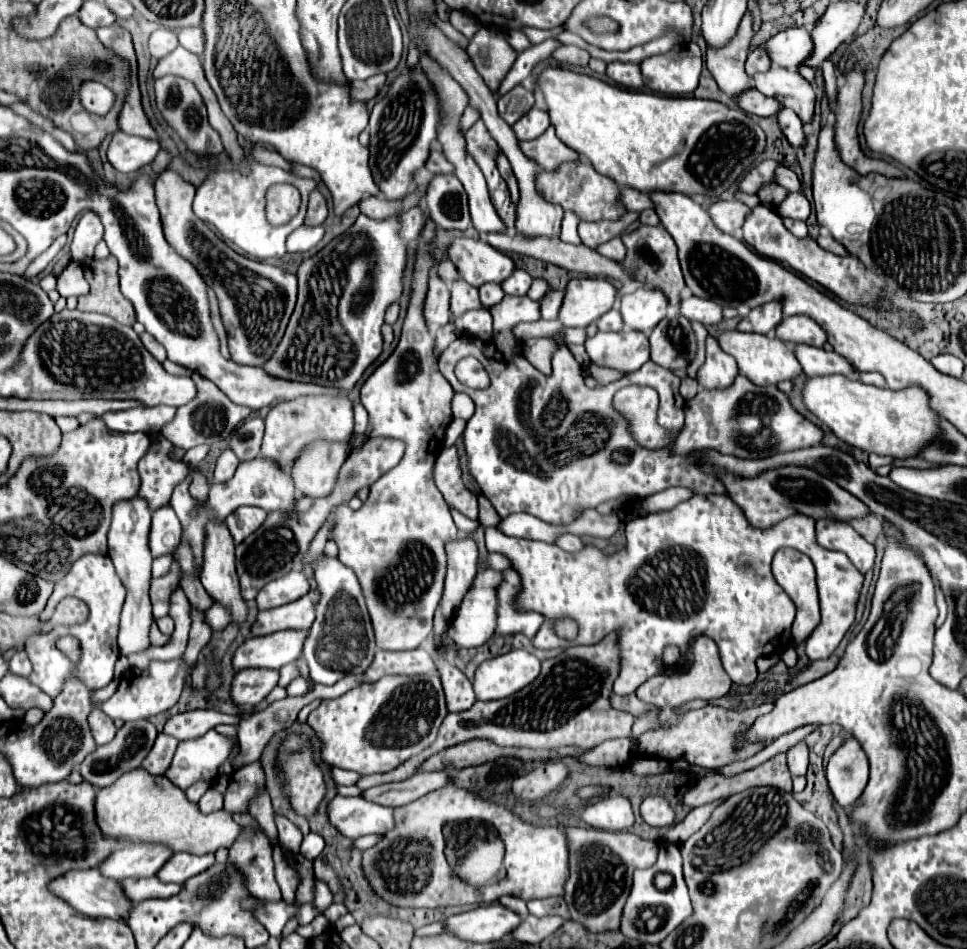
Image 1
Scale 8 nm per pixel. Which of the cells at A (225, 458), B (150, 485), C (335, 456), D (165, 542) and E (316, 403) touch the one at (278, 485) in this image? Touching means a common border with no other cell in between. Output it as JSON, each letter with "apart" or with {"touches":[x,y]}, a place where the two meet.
{"A":{"touches":[230,477]},"B":{"touches":[176,488]},"C":{"touches":[293,483]},"D":{"touches":[177,519]},"E":{"touches":[273,463]}}

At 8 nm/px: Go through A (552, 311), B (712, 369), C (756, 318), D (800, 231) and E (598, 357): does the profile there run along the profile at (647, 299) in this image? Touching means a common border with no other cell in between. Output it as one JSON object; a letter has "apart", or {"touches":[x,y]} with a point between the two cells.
{"A":"apart","B":"apart","C":"apart","D":"apart","E":{"touches":[636,330]}}

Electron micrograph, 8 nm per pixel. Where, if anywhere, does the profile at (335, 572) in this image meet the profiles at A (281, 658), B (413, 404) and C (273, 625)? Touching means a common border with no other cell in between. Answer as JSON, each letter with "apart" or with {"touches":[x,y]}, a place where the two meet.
{"A":{"touches":[304,643]},"B":{"touches":[363,597]},"C":{"touches":[316,608]}}

